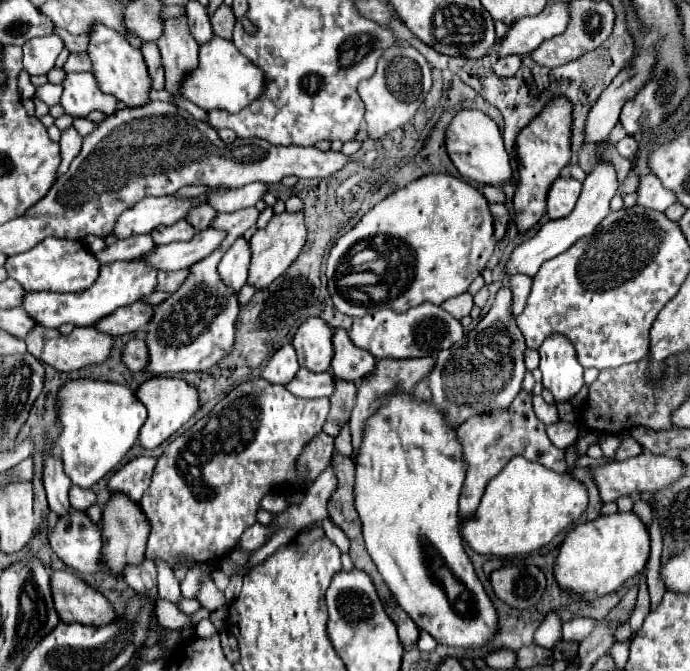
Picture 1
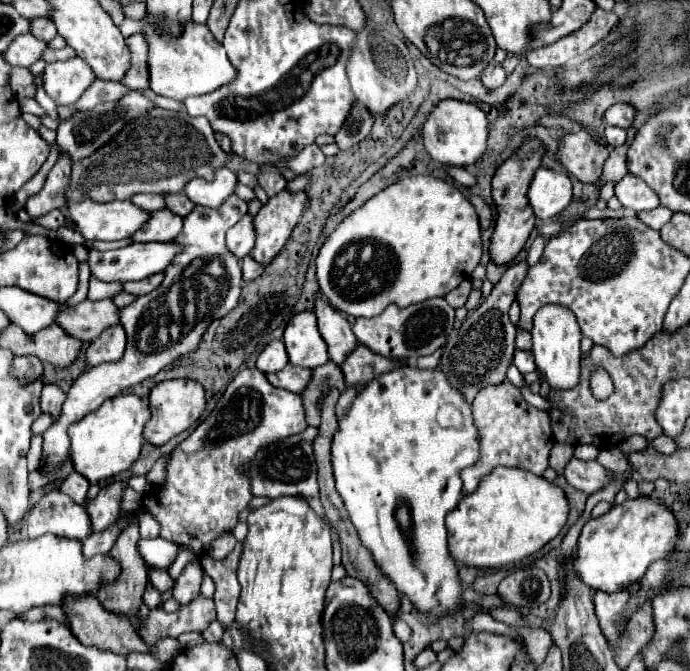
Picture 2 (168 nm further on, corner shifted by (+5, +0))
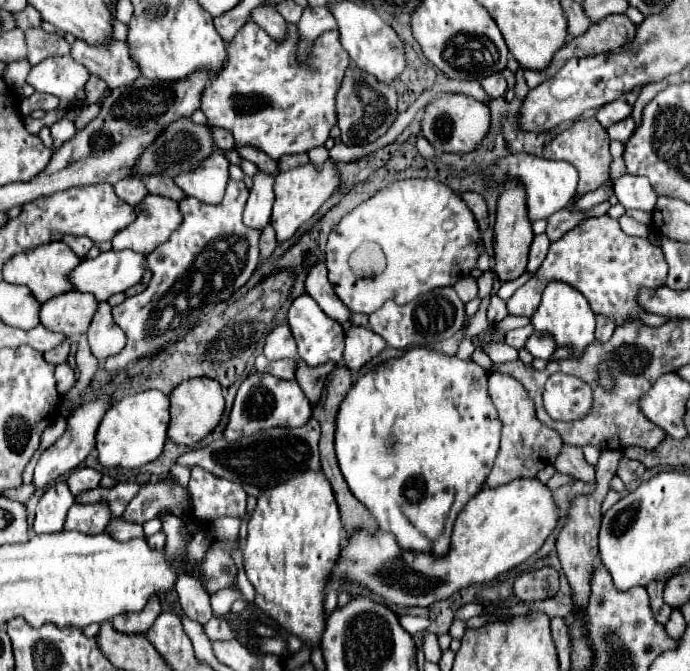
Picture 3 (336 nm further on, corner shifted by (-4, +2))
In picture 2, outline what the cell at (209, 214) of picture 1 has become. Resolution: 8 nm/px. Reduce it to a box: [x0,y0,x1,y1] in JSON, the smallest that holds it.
[164,192,194,216]

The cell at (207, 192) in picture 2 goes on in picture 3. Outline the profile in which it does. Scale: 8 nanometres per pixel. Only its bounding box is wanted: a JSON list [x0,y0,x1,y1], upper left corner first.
[175,154,229,204]

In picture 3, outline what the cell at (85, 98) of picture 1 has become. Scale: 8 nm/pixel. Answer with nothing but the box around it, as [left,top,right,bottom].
[27,56,89,100]

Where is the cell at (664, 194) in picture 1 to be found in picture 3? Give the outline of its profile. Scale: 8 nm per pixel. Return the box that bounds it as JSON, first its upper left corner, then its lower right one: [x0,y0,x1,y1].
[615,174,659,212]

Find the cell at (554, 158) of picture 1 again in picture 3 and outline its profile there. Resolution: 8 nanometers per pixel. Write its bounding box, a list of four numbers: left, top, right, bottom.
[493,180,535,282]

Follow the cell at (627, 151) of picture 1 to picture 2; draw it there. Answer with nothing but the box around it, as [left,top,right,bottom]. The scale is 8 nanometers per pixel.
[604,126,626,148]

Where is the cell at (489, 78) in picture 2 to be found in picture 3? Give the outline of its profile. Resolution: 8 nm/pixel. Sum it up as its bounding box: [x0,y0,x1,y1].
[481,74,507,98]

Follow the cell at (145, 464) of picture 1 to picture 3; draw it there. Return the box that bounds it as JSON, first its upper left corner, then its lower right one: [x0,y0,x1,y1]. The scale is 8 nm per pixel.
[65,500,111,536]

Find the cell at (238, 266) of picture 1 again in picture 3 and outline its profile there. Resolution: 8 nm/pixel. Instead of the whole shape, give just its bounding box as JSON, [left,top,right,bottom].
[243,172,273,232]

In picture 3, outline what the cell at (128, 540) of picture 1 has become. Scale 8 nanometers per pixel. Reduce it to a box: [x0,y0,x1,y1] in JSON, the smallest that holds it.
[111,596,161,634]

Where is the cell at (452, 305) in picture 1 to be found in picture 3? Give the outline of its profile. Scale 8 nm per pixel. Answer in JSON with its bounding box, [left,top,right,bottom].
[453,276,477,304]

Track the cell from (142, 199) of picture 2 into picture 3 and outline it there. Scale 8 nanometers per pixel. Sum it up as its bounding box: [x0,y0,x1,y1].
[115,178,149,206]

